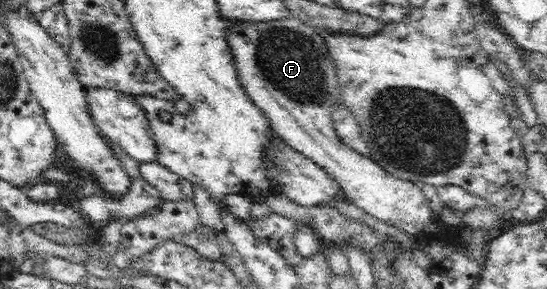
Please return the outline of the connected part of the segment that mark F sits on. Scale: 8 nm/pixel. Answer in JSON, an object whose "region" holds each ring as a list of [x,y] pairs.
{"region":[[[292,16],[260,24],[229,20],[226,39],[241,86],[263,111],[272,132],[326,170],[341,185],[346,201],[387,224],[397,226],[407,235],[413,235],[413,246],[453,246],[453,252],[461,251],[469,257],[482,259],[483,250],[496,234],[494,229],[475,229],[470,238],[463,239],[455,225],[435,218],[419,183],[395,178],[370,155],[359,154],[340,141],[332,119],[333,105],[340,102],[337,70],[322,35]]]}

